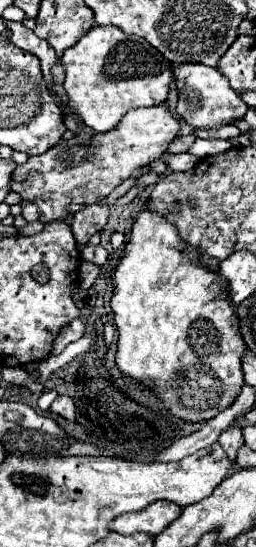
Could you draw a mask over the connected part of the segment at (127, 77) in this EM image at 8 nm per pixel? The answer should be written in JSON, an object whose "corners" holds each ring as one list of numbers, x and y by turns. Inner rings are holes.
{"corners":[[91,27,73,47,69,47,61,65,65,69,65,91,69,105,81,115,83,123,97,133,117,129,121,117,135,107,161,105,173,81,171,63,143,37,125,35,117,27]]}

